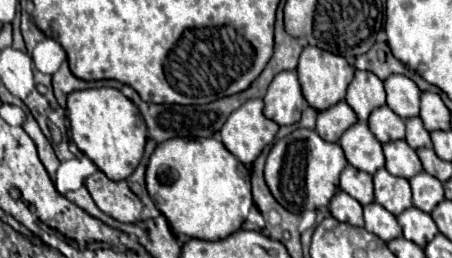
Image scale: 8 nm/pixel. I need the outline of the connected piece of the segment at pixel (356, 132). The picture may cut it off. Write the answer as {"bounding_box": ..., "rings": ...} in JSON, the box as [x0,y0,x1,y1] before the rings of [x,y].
{"bounding_box":[338,122,384,174],"rings":[[[356,122],[352,128],[348,128],[338,144],[344,150],[348,164],[366,174],[374,174],[384,166],[382,144],[370,132],[366,122]]]}

